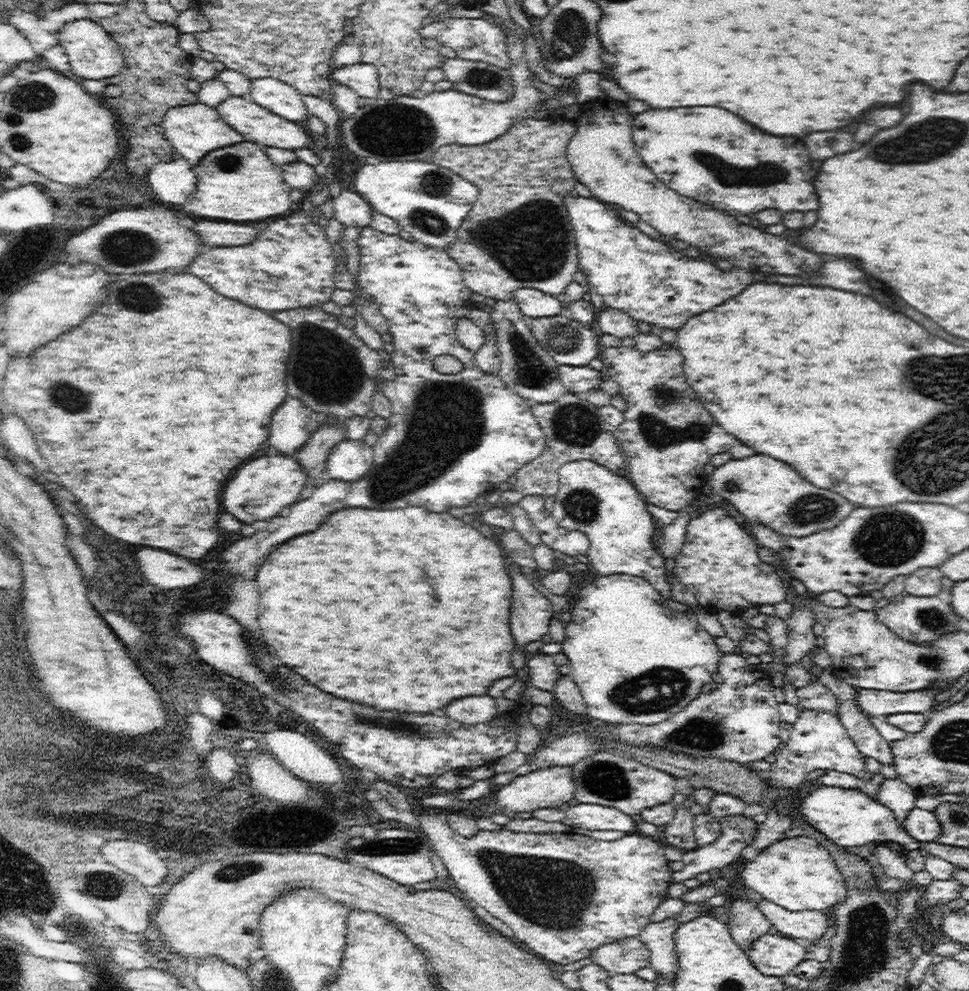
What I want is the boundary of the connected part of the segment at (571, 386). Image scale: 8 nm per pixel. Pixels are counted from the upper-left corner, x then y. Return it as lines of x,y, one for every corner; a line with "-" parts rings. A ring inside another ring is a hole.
559,365
559,381
570,393
586,393
601,386
604,371
596,371
590,365

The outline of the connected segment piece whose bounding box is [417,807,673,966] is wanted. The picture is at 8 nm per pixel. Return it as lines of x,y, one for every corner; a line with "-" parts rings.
426,807
417,816
420,822
419,829
430,839
432,850
442,858
450,878
454,880
457,887
462,890
464,897
471,905
480,905
492,913
496,918
504,921
514,932
514,937
523,946
531,950
545,962
557,963
559,966
589,958
596,948
628,937
639,936
644,927
651,922
658,905
666,898
668,887
672,884
672,869
668,867
668,860
664,856
663,845
650,839
649,836
639,834
637,831
624,835
621,839
613,841
596,840
582,834
568,830
566,832
536,833
524,830
508,830
504,827
501,830
490,831
478,829
476,834
469,837
461,835
452,830
447,822
443,822
437,813
426,810

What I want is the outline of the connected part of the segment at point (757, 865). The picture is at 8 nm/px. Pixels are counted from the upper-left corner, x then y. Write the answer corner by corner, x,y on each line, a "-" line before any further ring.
806,834
777,840
767,846
754,861
744,862
741,876
746,886
786,910
831,911
845,898
845,880
834,857
816,838

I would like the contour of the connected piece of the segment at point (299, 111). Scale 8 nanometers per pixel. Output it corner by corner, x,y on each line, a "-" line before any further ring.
254,79
249,96
256,104
291,122
297,123
308,118
303,94
280,79

